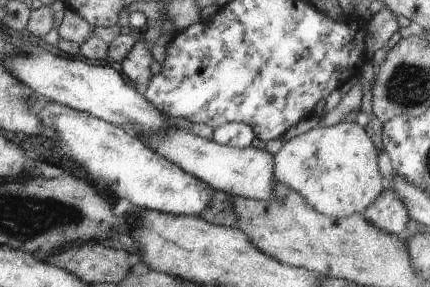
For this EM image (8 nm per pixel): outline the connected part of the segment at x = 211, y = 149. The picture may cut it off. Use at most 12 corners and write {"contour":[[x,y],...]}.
{"contour":[[173,126],[154,152],[232,197],[274,198],[274,156]]}

